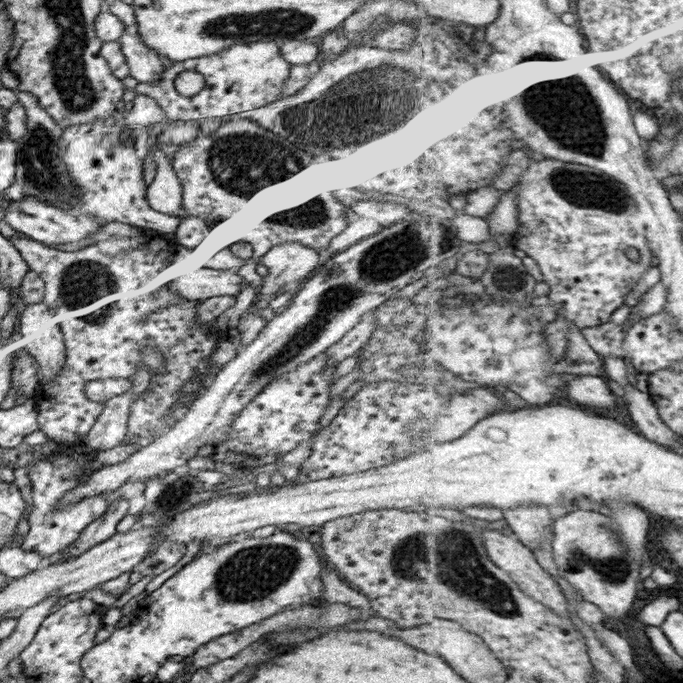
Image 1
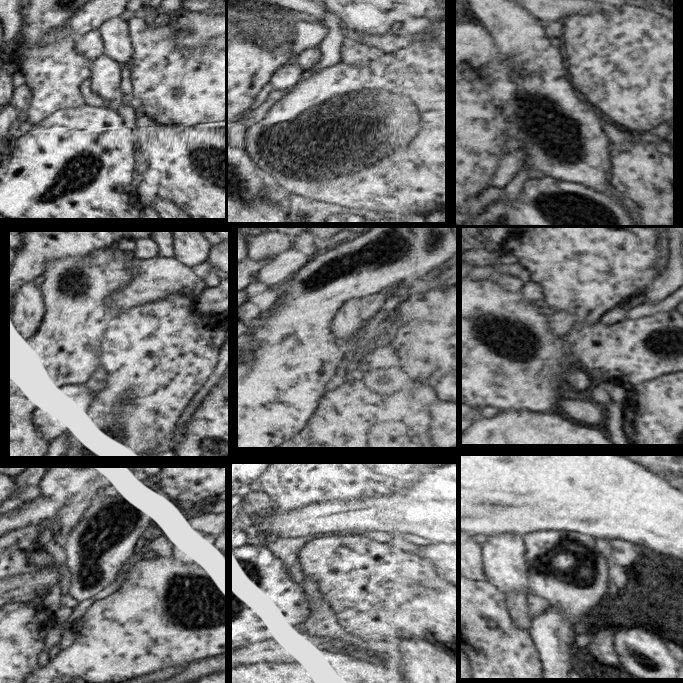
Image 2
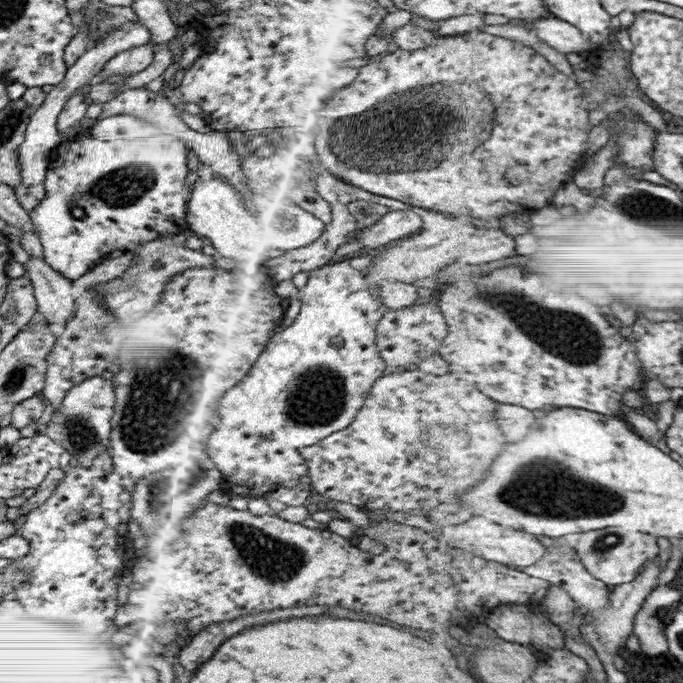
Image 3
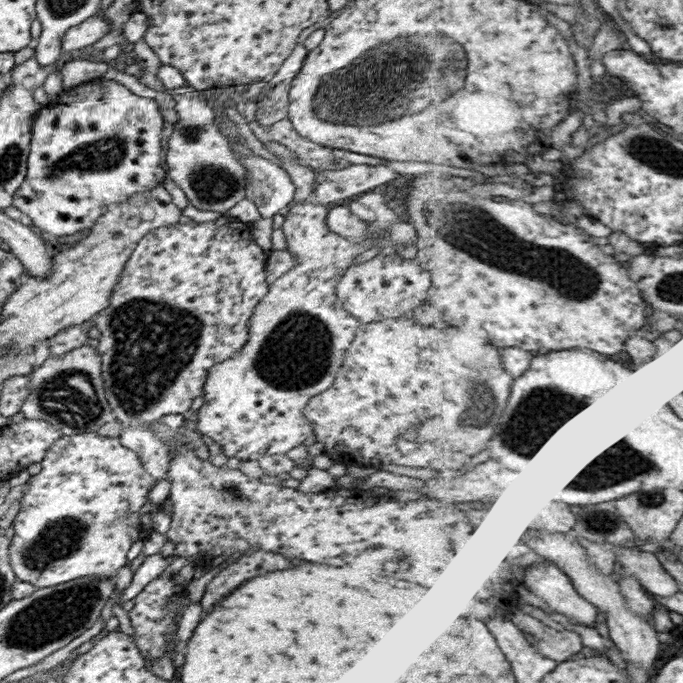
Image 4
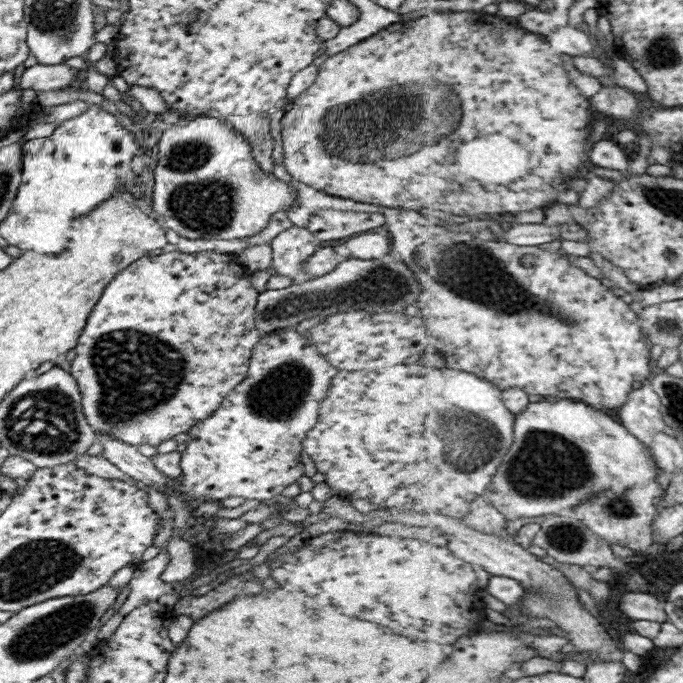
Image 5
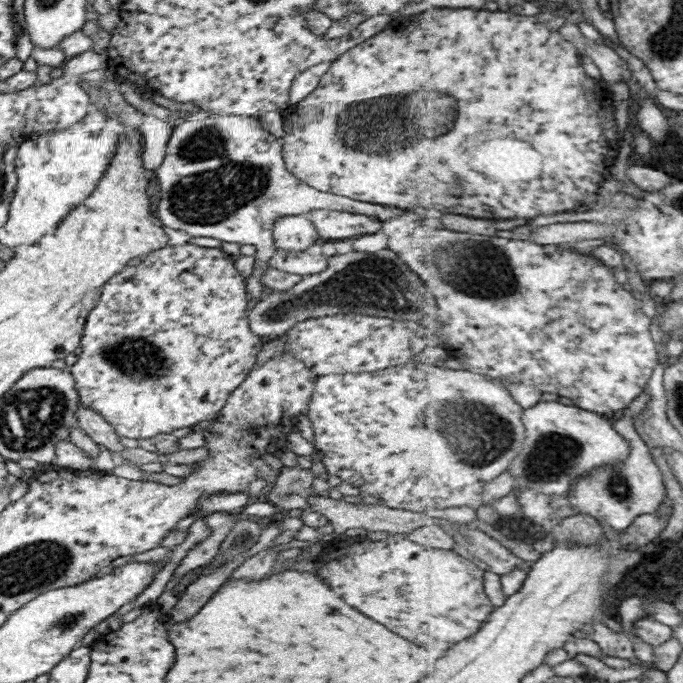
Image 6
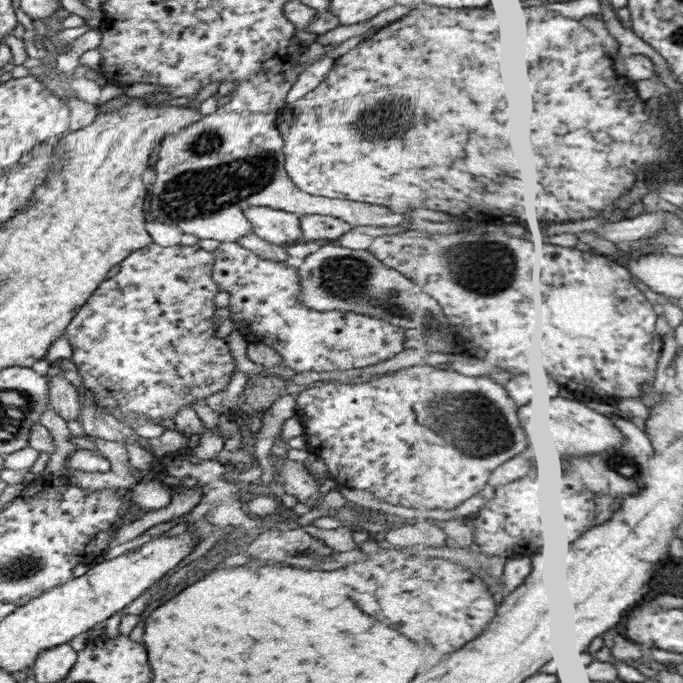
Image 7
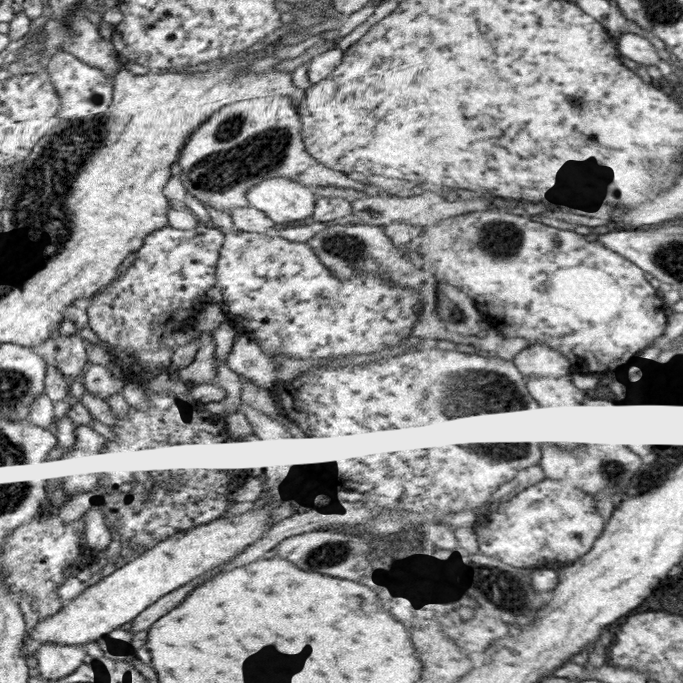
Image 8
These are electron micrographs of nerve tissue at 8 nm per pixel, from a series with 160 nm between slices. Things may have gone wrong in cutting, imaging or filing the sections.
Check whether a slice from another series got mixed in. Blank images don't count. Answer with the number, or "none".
none

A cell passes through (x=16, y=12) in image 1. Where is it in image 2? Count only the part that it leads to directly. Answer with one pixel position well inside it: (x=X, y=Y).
(x=54, y=70)

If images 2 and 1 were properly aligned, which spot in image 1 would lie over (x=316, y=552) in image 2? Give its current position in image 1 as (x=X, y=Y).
(x=351, y=531)

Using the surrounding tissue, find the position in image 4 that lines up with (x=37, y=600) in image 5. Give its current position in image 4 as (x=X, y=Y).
(x=58, y=571)

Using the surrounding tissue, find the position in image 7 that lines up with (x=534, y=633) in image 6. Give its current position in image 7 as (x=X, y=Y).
(x=524, y=634)

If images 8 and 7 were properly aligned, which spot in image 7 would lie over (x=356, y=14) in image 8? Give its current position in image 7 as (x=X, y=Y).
(x=350, y=32)

